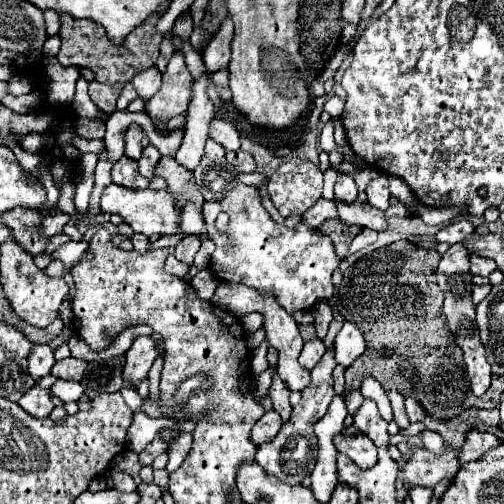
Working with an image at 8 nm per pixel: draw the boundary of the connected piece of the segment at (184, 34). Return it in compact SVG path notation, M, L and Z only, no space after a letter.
M180 16L170 32L172 36L180 38L180 40L190 40L190 34L192 34L192 18L190 16Z

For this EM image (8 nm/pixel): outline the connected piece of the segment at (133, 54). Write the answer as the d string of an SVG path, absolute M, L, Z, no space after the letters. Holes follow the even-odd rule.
M160 14L150 16L144 22L144 26L136 28L128 36L128 40L124 42L122 48L116 48L114 44L110 44L104 30L90 30L94 26L94 24L90 24L90 20L76 20L76 18L70 18L70 16L60 16L60 20L62 20L62 30L60 30L62 48L60 48L60 54L58 54L58 62L62 66L89 68L94 73L95 80L100 83L130 82L138 72L148 70L156 64L160 42L164 38L164 34L156 32L158 18L160 18ZM68 22L70 22L70 30L68 30Z

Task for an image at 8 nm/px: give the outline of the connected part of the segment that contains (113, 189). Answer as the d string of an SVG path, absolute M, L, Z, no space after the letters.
M108 184L104 190L102 190L102 200L100 200L100 208L102 212L108 212L108 214L120 214L124 218L126 224L132 226L134 232L140 232L140 234L154 234L154 236L170 236L170 234L176 234L180 228L178 228L178 222L180 222L180 216L176 212L176 198L168 192L168 190L160 190L160 192L154 192L154 190L140 190L140 192L132 192L130 188L120 188L116 184Z

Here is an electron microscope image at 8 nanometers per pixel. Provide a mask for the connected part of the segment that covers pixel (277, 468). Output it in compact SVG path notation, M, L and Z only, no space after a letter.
M328 348L322 360L314 366L312 370L312 388L308 392L302 392L302 402L292 410L292 418L288 424L282 426L278 436L272 442L266 442L258 448L256 452L256 462L276 478L288 482L288 484L300 484L302 478L310 476L316 456L318 456L318 446L316 446L316 434L314 434L314 424L326 414L330 400L334 398L334 380L332 380L332 370L336 366L334 360L334 348Z

